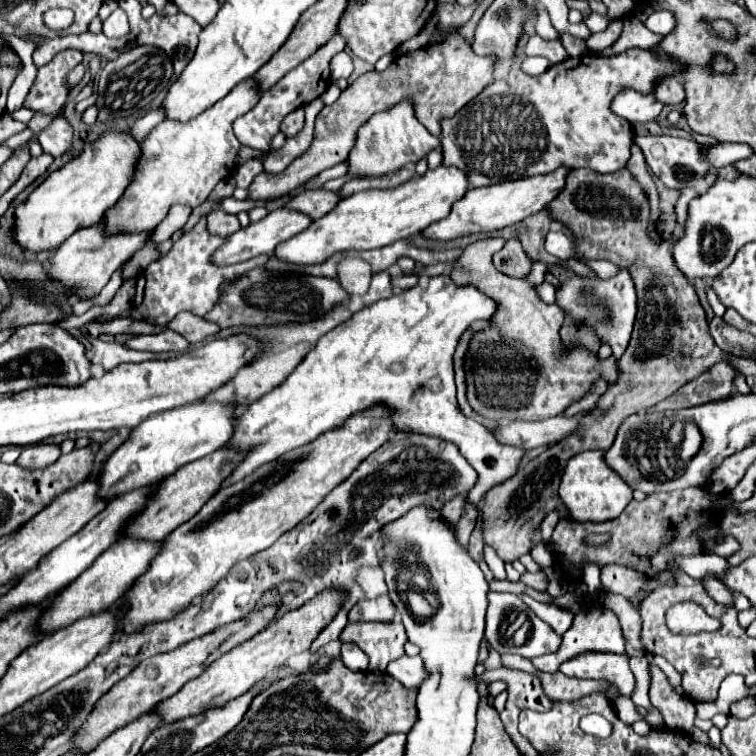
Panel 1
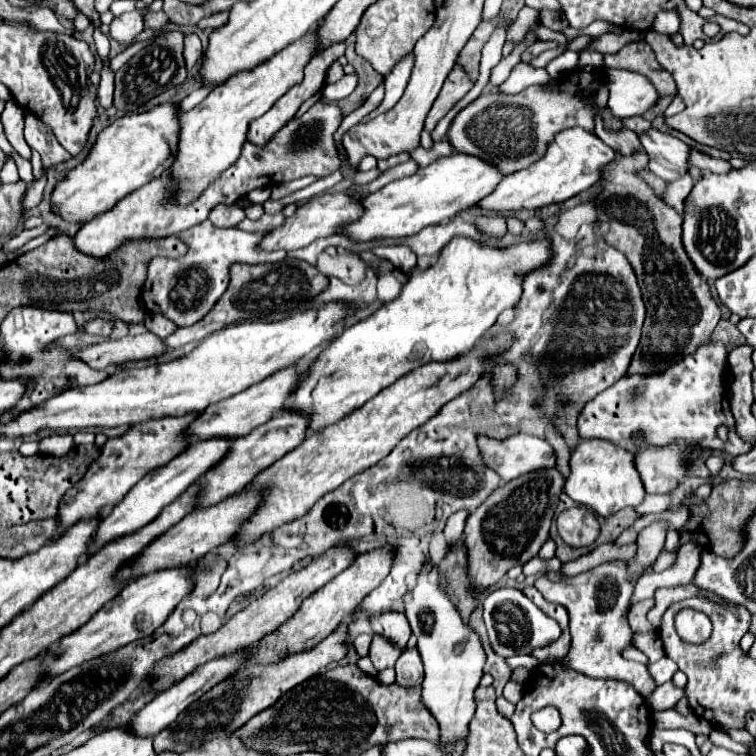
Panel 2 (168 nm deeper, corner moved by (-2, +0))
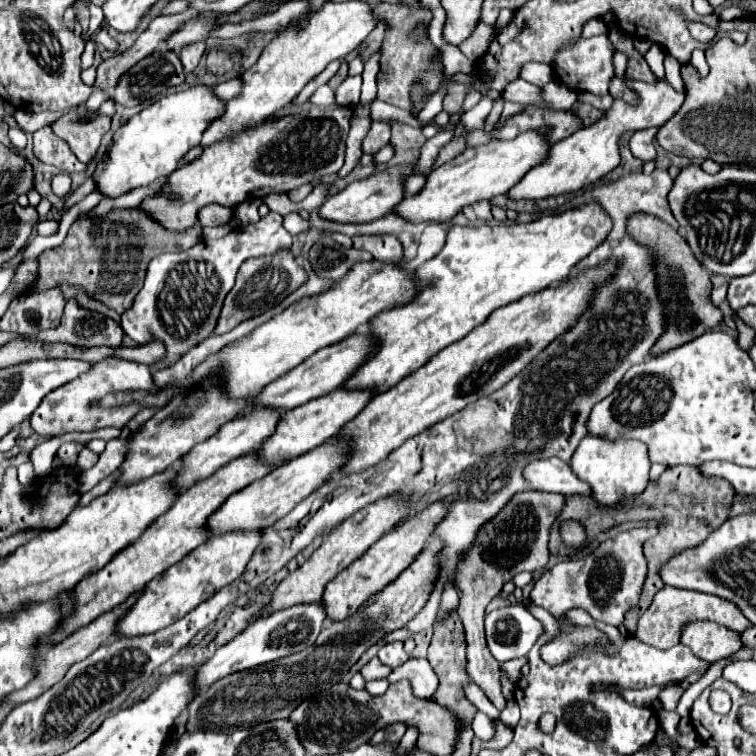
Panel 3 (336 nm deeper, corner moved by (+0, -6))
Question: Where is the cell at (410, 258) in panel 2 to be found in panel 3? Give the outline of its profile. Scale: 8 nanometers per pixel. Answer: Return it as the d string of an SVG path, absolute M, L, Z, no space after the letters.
M356 236L352 238L354 248L368 250L376 260L398 262L402 260L402 244L396 236Z

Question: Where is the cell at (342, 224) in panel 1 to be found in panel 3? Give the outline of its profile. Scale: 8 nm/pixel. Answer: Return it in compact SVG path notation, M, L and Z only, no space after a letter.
M538 130L520 132L514 140L490 140L488 144L468 148L464 154L436 168L428 176L422 192L418 196L406 196L394 208L394 212L410 222L446 222L468 204L506 194L508 188L518 184L528 170L536 168L536 164L542 164L548 158L550 148L552 144L548 142L546 134Z

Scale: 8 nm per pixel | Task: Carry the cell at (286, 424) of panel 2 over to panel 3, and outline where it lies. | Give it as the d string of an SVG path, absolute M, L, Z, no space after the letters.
M338 388L326 396L310 400L308 404L288 410L280 420L276 432L260 446L262 460L268 464L278 464L280 460L286 462L308 452L308 448L316 448L316 444L324 444L326 440L334 438L344 428L344 424L360 414L372 398L374 396L368 396L368 392L348 392L348 388Z

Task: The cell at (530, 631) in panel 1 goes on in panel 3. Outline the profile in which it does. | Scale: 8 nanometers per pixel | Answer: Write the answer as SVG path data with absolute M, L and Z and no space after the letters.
M522 604L504 606L486 614L484 626L490 654L500 664L526 656L542 634L542 624Z

